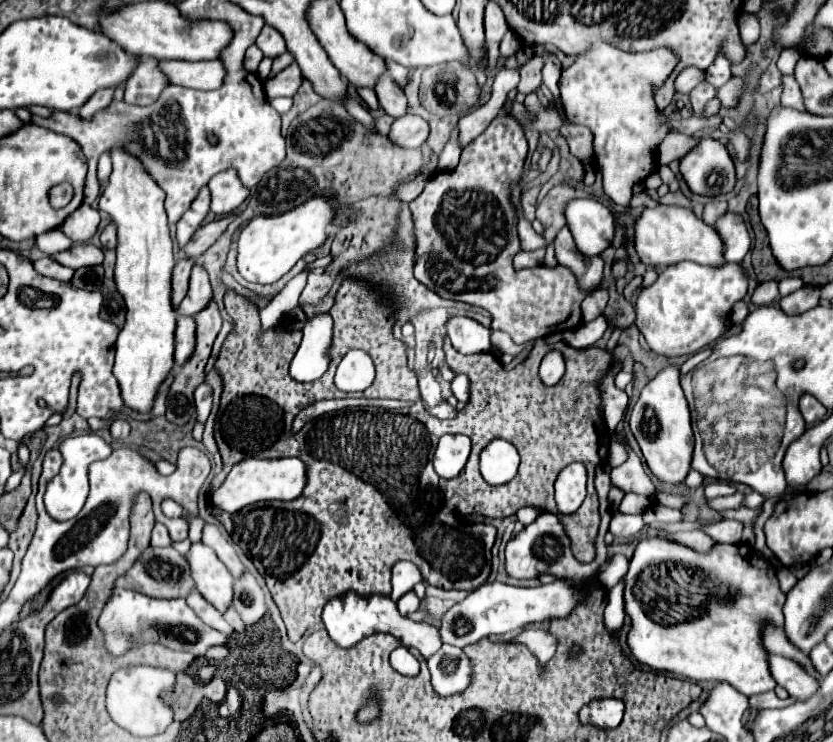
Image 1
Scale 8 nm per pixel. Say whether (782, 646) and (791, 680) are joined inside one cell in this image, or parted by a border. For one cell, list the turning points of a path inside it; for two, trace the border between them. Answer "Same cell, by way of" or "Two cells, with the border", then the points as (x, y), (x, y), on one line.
Two cells, with the border (768, 654), (779, 654), (793, 659), (793, 661), (797, 661), (797, 663), (805, 666), (805, 669), (808, 669), (814, 675), (814, 678), (820, 680)

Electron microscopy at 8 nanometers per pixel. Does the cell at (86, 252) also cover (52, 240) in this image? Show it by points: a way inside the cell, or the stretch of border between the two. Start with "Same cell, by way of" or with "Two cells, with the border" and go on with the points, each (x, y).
Two cells, with the border (52, 256), (55, 253), (65, 251), (65, 249), (69, 249), (69, 247), (72, 247), (74, 245), (74, 243)

